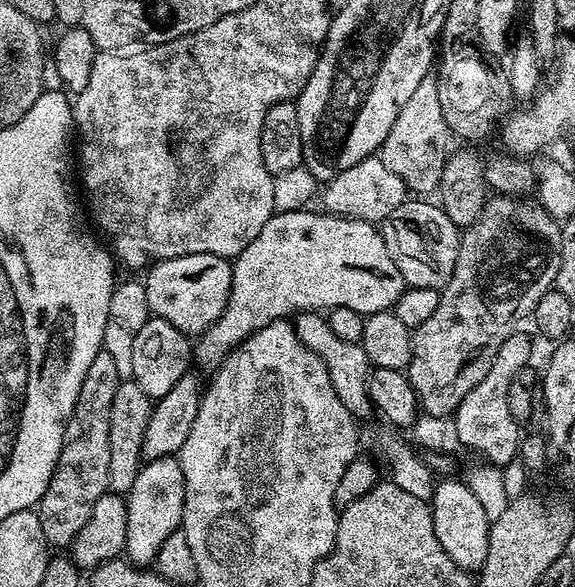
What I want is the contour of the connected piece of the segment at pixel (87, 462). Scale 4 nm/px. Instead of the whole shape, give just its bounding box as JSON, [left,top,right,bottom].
[38,350,122,550]

